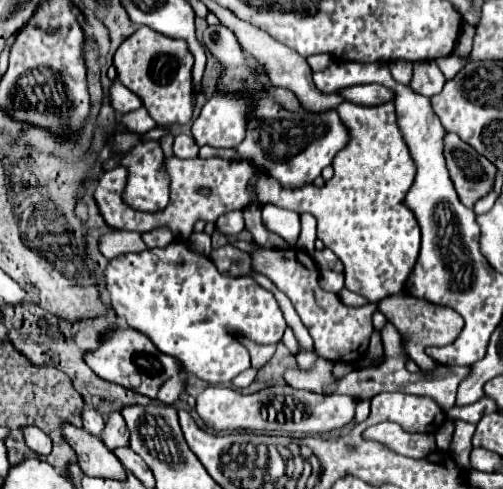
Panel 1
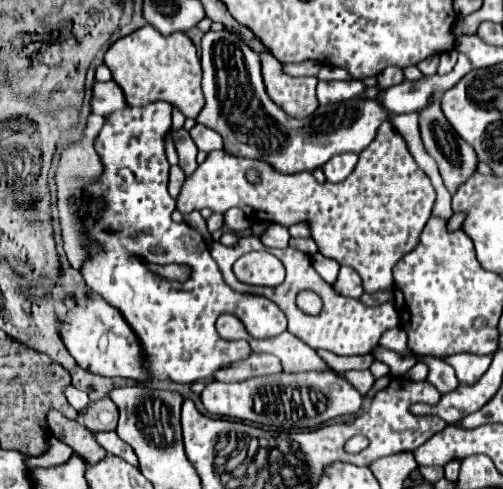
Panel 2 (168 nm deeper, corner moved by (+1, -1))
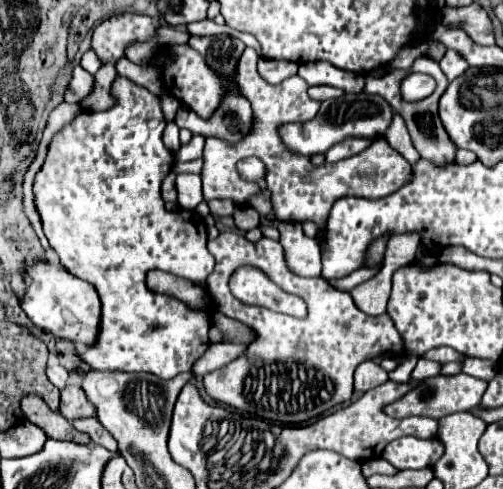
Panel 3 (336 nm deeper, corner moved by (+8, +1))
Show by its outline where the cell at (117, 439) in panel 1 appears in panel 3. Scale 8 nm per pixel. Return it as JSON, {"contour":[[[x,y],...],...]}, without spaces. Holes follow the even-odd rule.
{"contour":[[[67,386],[65,390],[61,390],[61,414],[73,422],[79,418],[93,418],[95,416],[95,406],[91,406],[91,402],[87,402],[85,398],[87,394],[83,394],[81,386]]]}

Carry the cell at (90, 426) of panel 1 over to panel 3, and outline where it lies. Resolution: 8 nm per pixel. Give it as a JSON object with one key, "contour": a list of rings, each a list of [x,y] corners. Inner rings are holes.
{"contour":[[[49,364],[49,368],[47,368],[47,376],[49,376],[49,380],[51,380],[59,390],[63,390],[63,386],[67,386],[69,374],[67,374],[59,364]]]}

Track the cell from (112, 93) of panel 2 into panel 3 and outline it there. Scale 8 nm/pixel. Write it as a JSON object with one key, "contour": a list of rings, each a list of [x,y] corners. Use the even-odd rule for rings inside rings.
{"contour":[[[75,66],[73,68],[73,78],[71,78],[69,88],[65,92],[65,100],[69,104],[81,104],[81,100],[87,98],[87,94],[91,94],[93,88],[95,88],[93,76],[87,70],[83,70],[81,66]]]}

